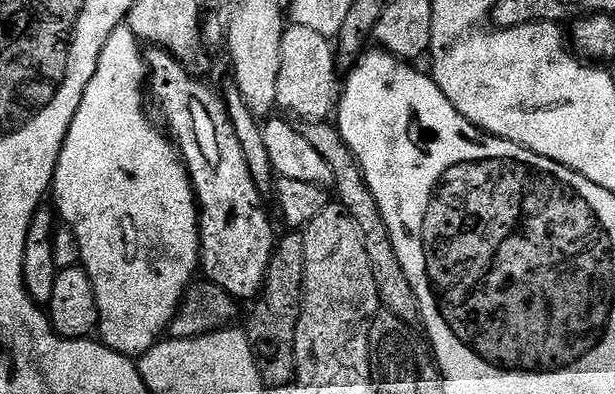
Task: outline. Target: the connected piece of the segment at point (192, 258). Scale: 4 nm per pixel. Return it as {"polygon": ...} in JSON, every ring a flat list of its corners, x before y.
{"polygon":[[122,25,112,33,103,56,100,58,96,69,96,76,84,94,84,100,80,105,80,111,76,114,75,121,68,133,68,139,64,142,64,151,60,154,60,163,57,166,56,176,52,181,51,197,56,197,56,206,60,209,60,218,71,230,82,257,82,266,86,269,86,277,96,287,96,302,100,308,99,337,103,345,125,356,139,356,156,345,160,334,169,329,172,319,184,301,186,284,191,283,197,277,198,267,202,262,202,214,198,209,198,195,194,189,194,183,189,175,188,167,182,161,182,155,175,145,168,143,169,135,159,130,150,119,144,115,144,70,146,74,146,54,142,49,140,39,134,36,134,32,128,25]]}

